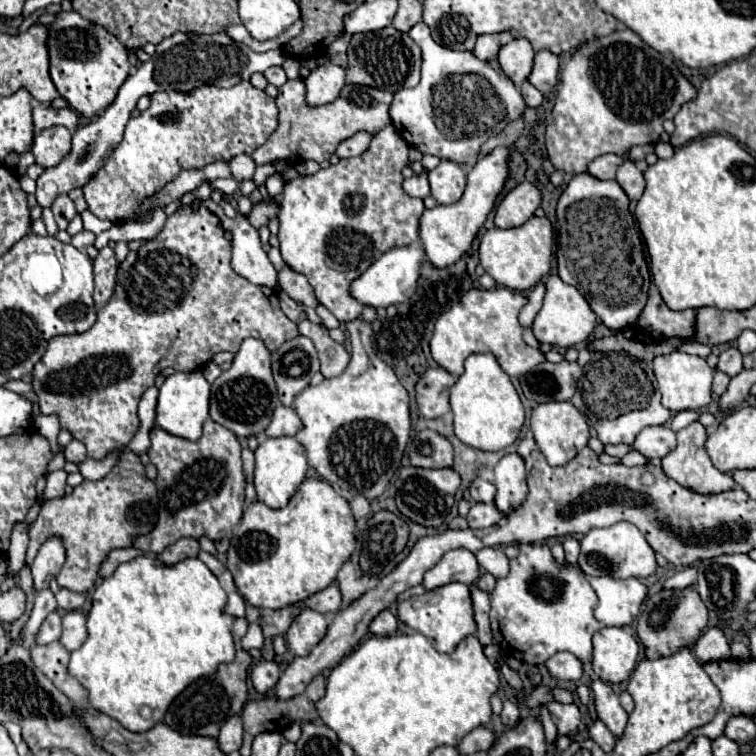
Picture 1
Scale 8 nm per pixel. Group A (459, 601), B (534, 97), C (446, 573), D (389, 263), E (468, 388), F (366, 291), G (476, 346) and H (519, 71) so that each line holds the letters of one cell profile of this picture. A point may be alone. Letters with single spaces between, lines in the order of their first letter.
A
B
C
D F
E
G
H

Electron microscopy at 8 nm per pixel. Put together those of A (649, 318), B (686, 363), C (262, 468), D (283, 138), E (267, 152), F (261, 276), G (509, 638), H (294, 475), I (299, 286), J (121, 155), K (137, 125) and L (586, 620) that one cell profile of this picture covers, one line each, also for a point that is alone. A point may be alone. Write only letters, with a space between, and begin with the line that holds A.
A
B
C H
D E
F
G L
I
J K

